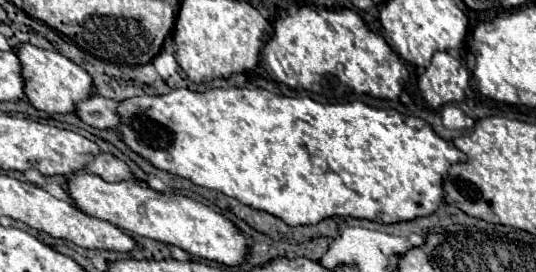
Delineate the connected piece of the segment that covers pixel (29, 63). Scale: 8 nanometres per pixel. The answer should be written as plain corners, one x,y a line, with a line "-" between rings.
22,44
16,48
16,56
22,64
22,74
26,80
26,96
32,102
34,108
44,112
58,112
58,114
70,114
76,110
76,104
80,100
86,100
94,94
94,82
92,76
78,66
76,62
68,60
66,56
58,52
48,52
42,48
36,48
32,44

